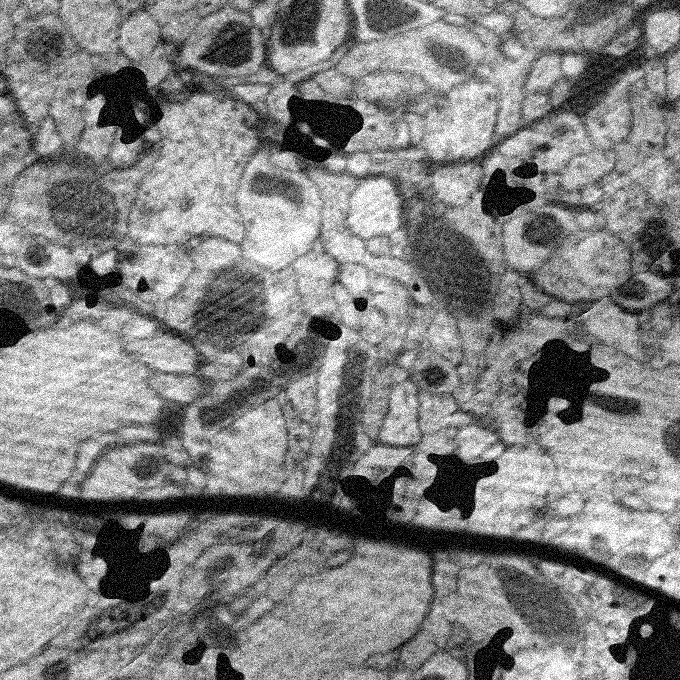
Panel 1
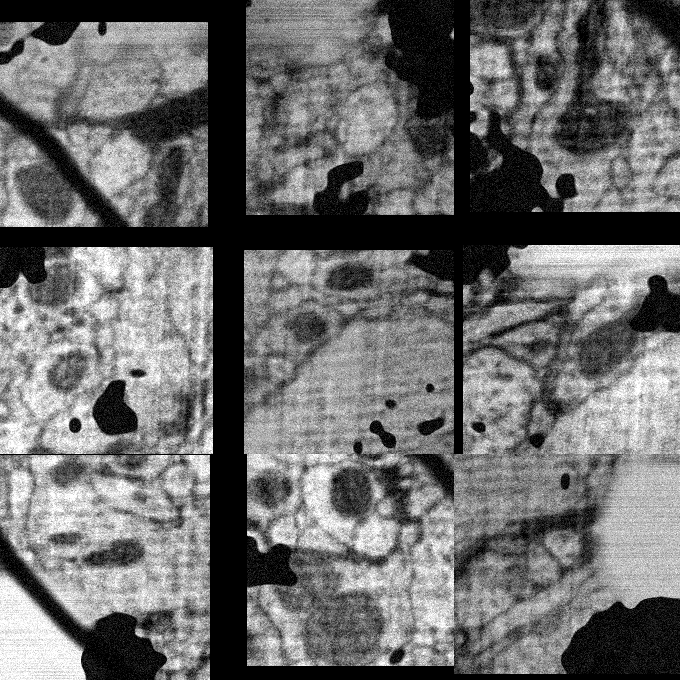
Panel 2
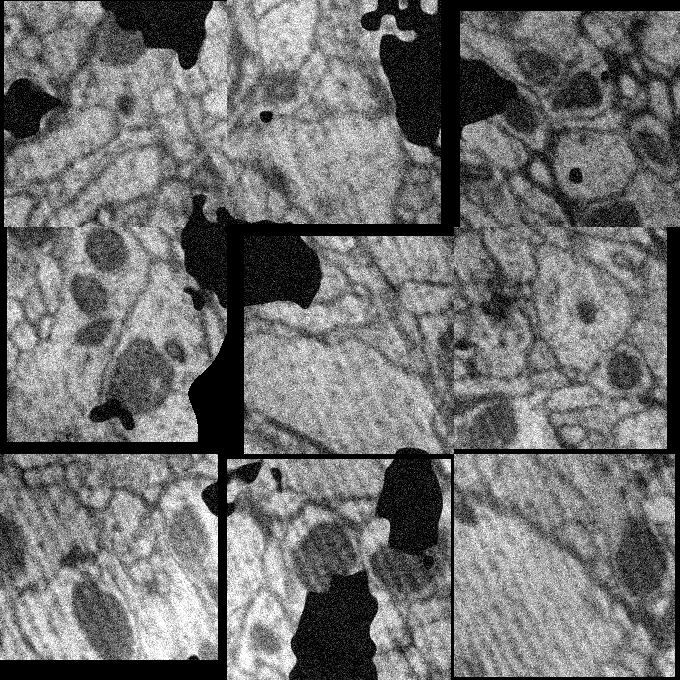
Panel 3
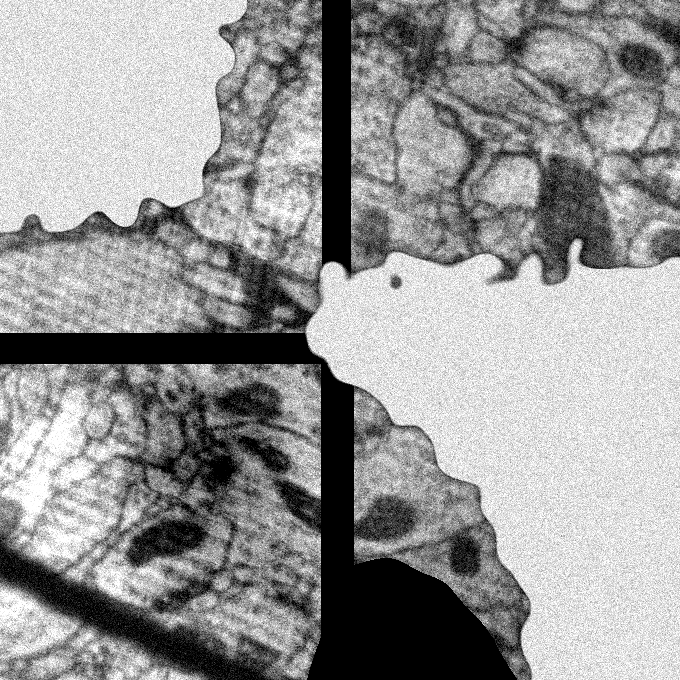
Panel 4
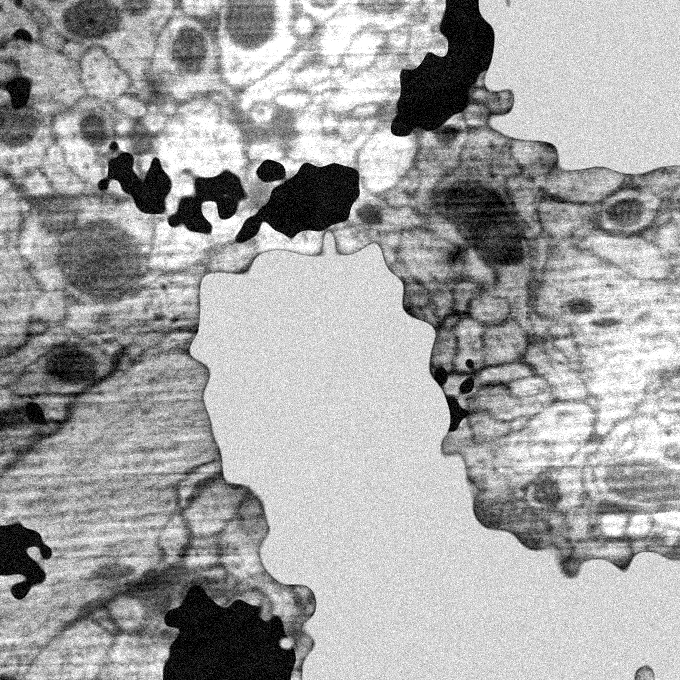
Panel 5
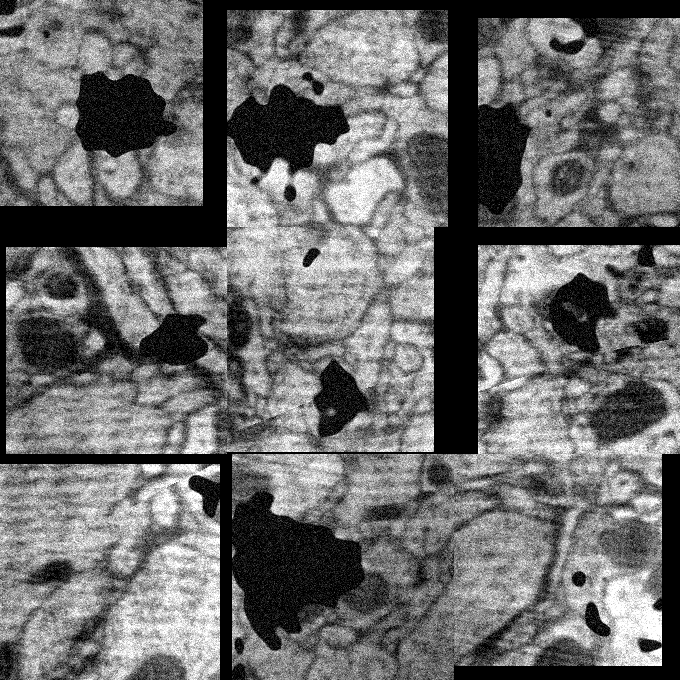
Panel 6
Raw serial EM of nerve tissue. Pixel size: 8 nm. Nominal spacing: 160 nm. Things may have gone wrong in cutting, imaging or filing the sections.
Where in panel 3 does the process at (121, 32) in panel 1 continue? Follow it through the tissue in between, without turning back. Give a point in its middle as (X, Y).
(223, 101)

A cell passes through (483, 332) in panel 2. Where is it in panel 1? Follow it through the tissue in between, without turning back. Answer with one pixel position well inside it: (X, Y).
(95, 567)

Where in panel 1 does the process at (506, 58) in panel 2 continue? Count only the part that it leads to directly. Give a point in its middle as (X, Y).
(165, 353)

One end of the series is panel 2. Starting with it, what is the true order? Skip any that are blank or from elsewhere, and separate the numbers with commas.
2, 5, 1, 4, 6, 3

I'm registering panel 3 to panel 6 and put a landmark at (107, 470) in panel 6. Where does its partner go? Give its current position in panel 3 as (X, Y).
(322, 479)

